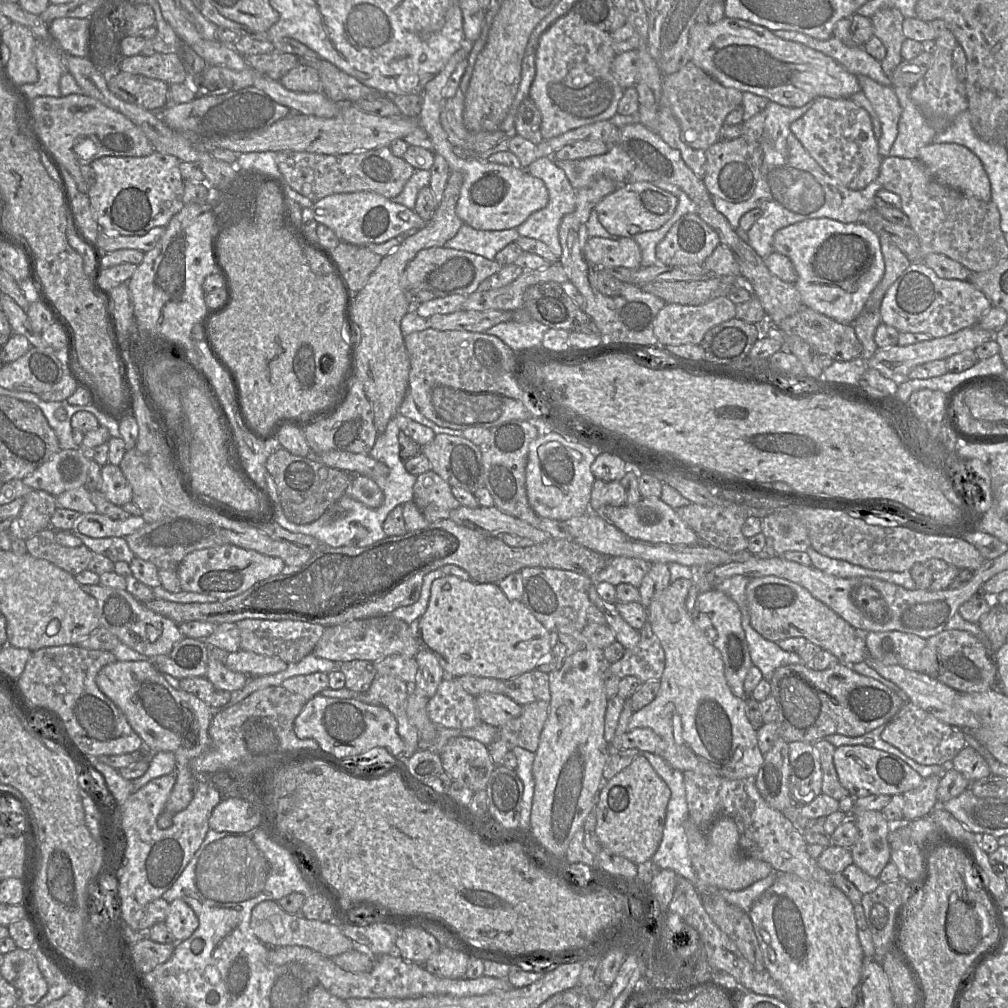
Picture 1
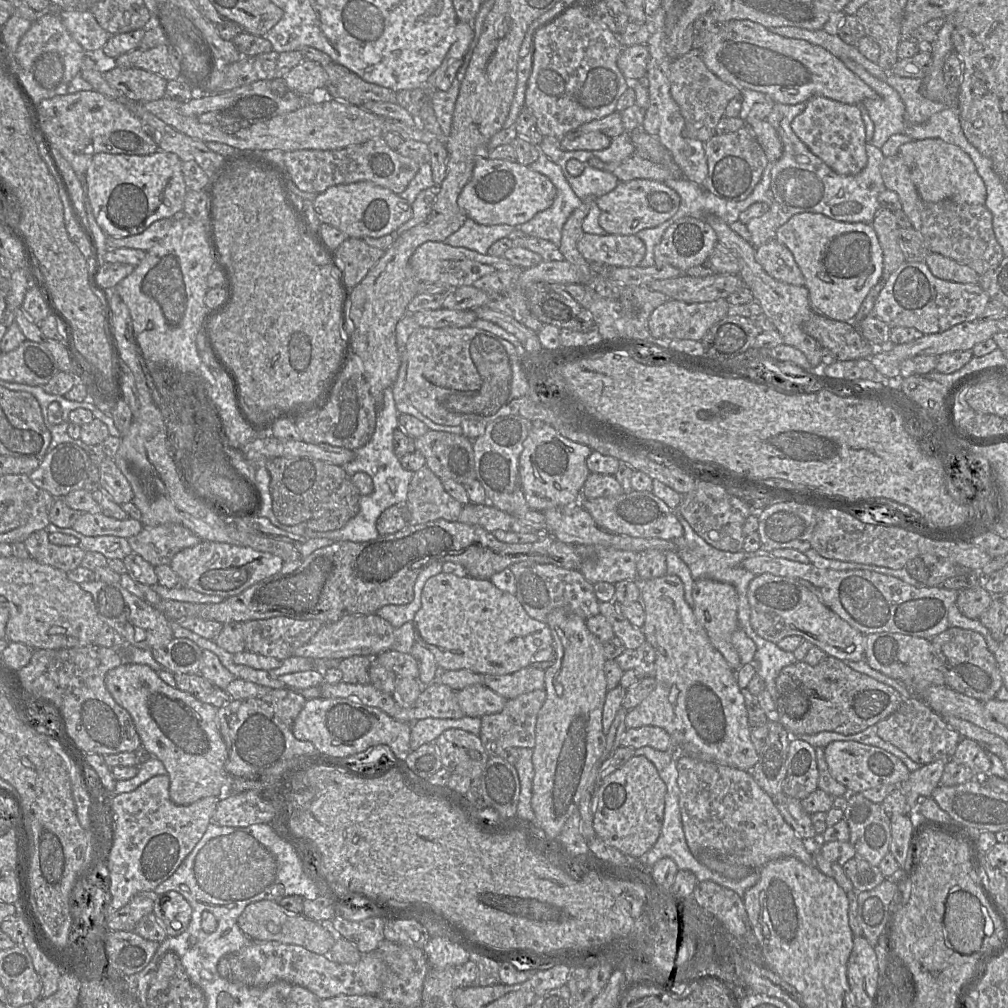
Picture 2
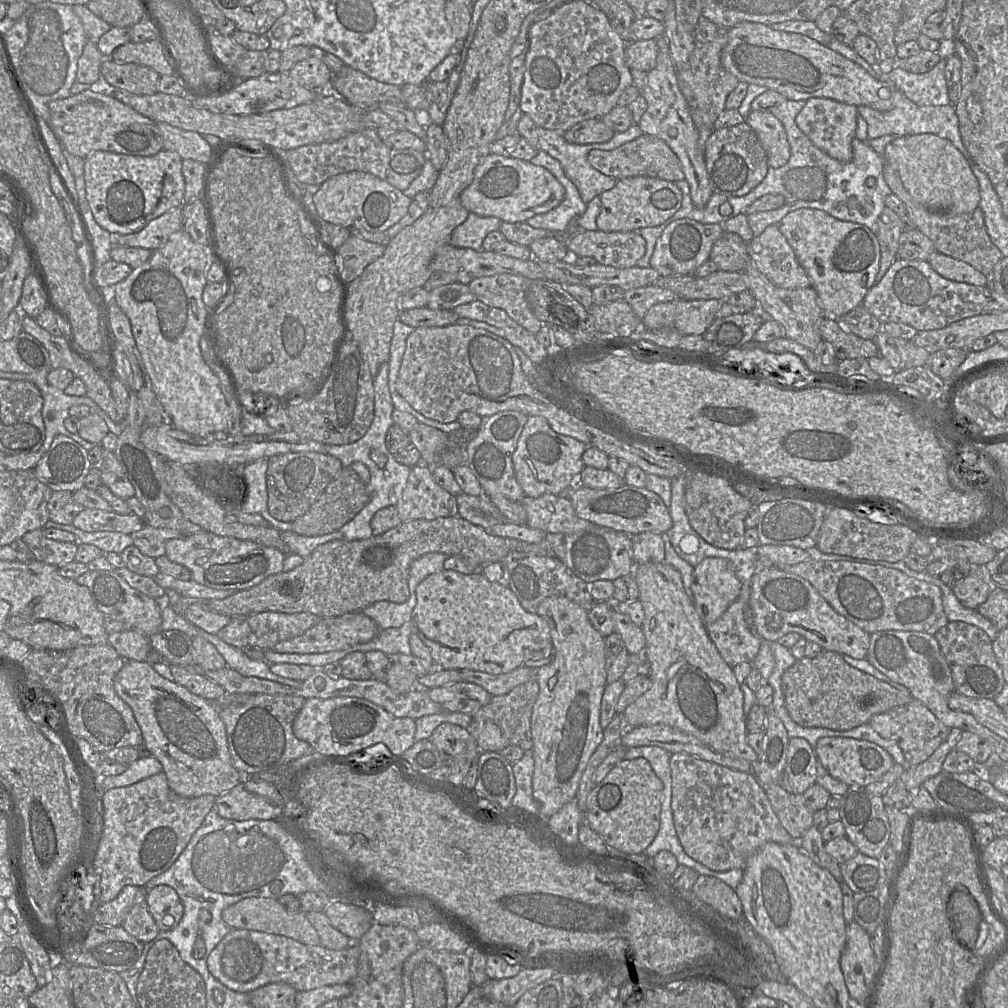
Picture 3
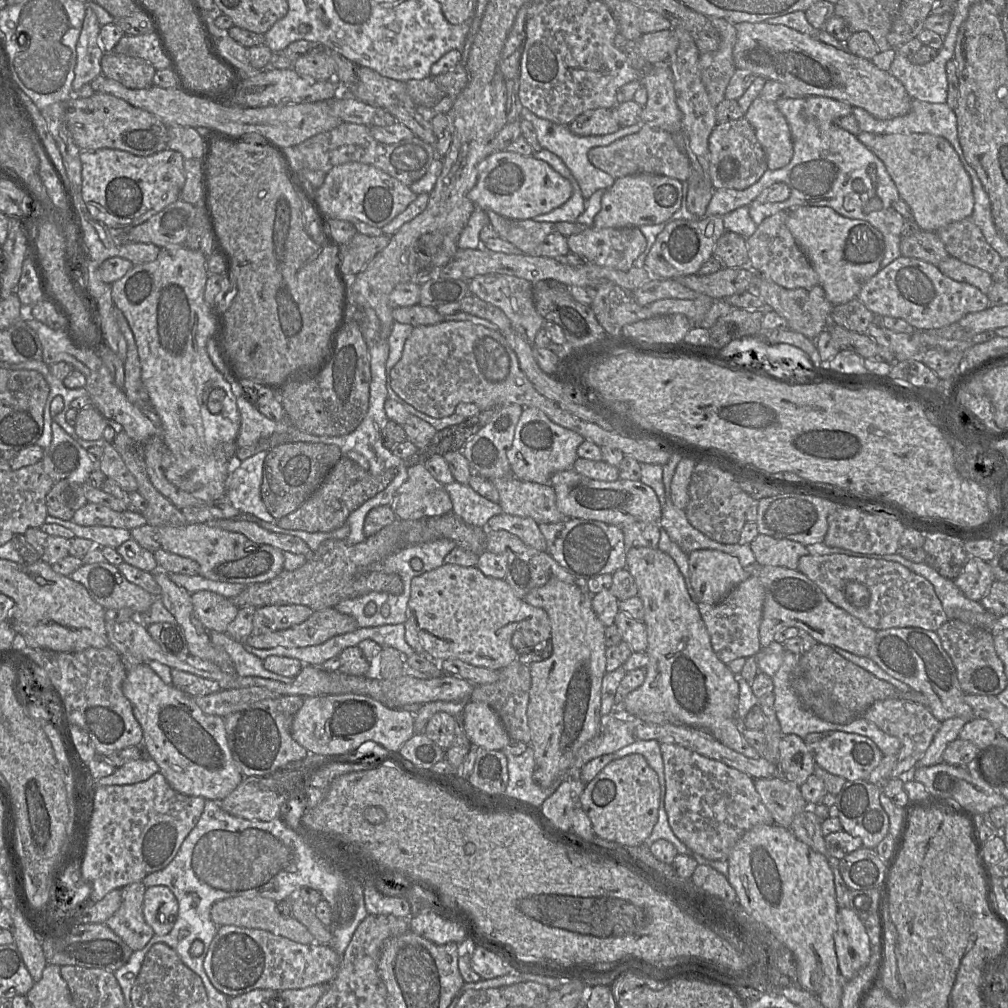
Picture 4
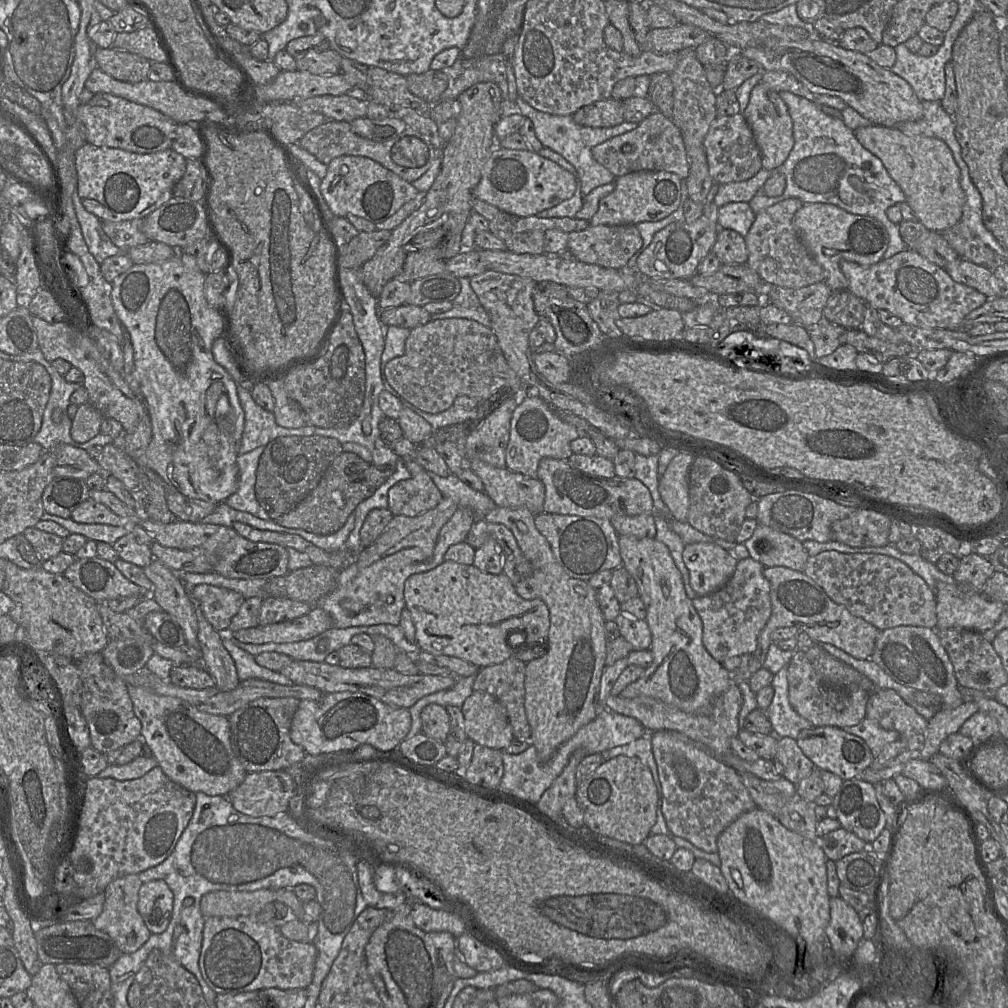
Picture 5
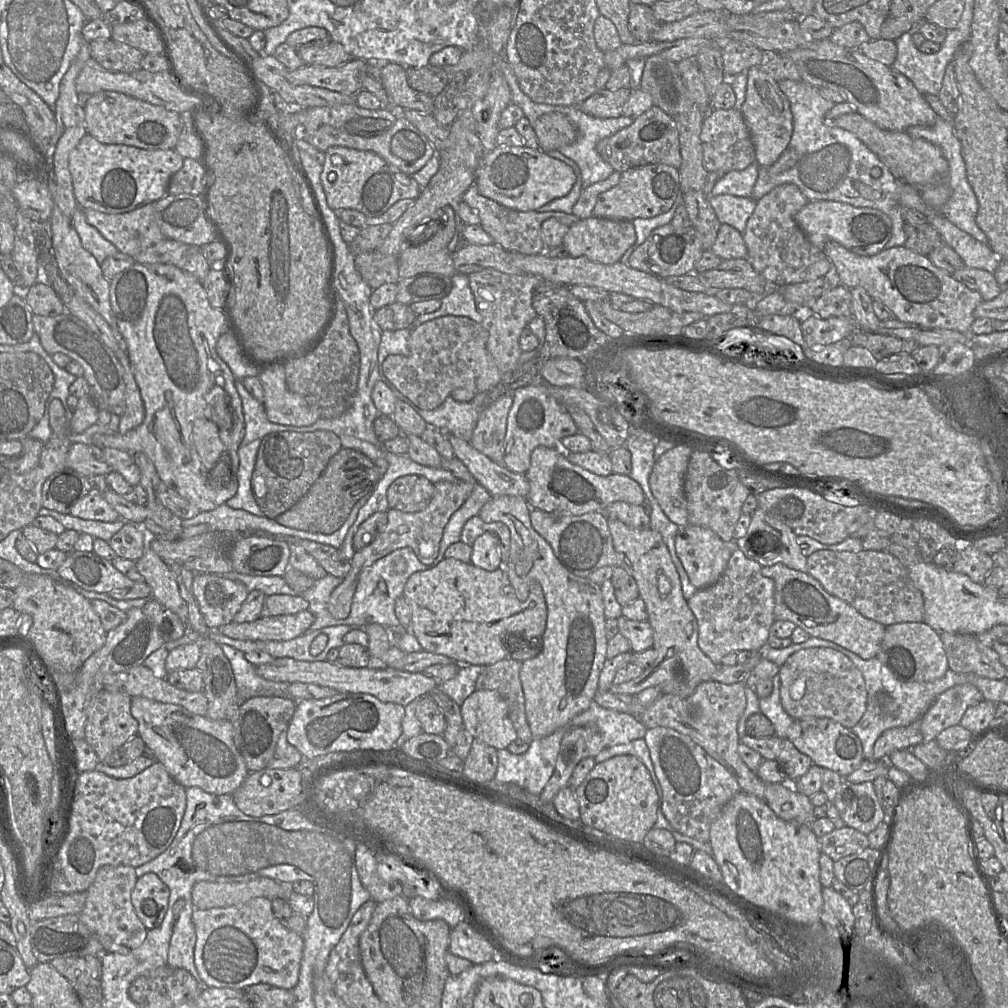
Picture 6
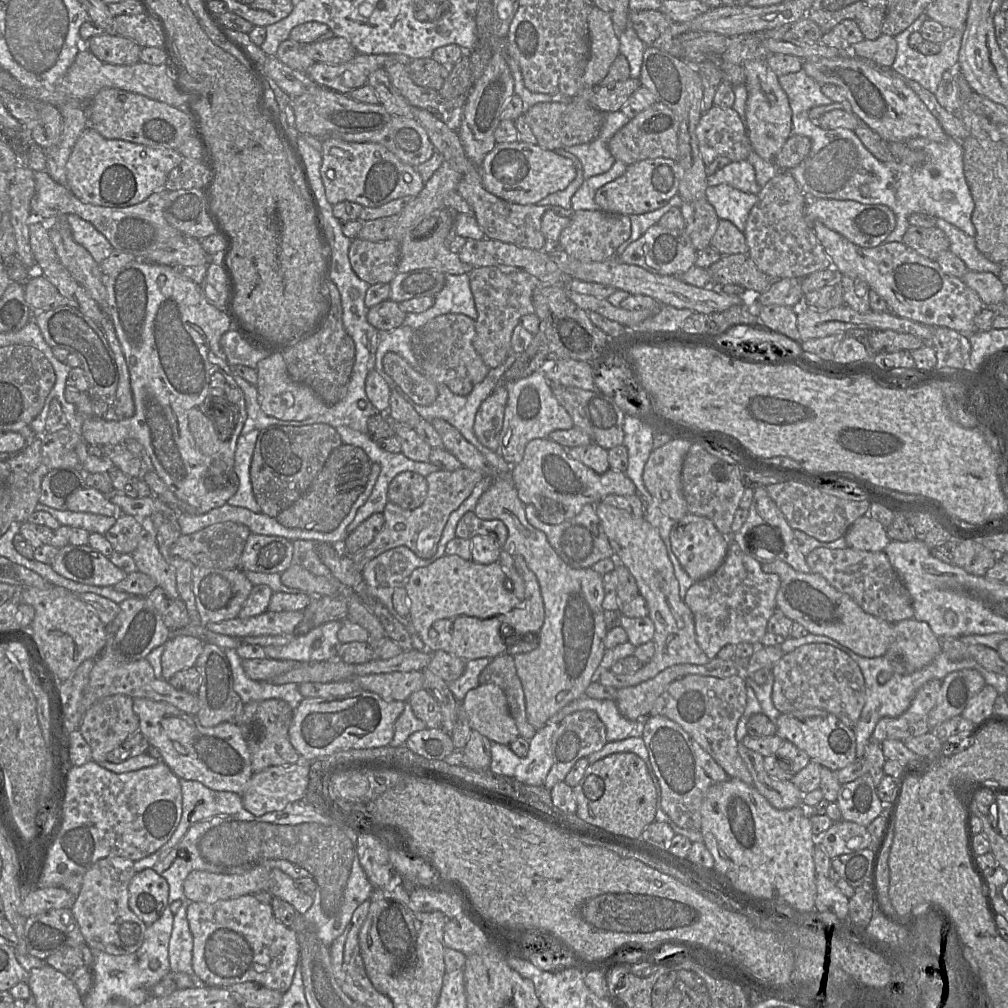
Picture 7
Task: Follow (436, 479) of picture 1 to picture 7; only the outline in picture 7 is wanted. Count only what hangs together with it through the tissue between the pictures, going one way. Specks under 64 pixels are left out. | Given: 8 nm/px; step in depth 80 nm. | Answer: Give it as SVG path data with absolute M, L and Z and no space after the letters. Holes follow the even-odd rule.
M414 471L397 474L388 486L388 501L407 510L413 510L423 504L427 497L426 478Z

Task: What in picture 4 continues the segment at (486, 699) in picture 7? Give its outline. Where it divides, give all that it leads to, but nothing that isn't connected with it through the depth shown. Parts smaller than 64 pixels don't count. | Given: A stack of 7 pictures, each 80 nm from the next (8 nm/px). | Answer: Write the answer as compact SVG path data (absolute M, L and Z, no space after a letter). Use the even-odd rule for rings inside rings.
M469 700L463 709L462 722L469 741L487 750L501 750L510 737L499 716L484 702Z

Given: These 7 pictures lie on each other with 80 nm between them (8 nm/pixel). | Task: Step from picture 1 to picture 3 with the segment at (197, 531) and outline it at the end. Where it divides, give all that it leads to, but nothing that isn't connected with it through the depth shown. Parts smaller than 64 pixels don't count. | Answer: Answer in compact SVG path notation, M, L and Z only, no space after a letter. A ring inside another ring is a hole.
M144 526L130 534L135 545L144 555L156 559L166 555L166 543L170 539L184 537L180 532L167 528Z

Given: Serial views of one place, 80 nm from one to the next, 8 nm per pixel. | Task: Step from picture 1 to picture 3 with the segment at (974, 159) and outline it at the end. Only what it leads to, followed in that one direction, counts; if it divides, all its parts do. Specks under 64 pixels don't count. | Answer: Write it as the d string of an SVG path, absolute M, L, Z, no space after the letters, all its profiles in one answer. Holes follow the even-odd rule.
M935 134L898 136L887 144L883 158L895 167L913 199L926 208L963 214L979 207L979 182L968 160L948 139Z

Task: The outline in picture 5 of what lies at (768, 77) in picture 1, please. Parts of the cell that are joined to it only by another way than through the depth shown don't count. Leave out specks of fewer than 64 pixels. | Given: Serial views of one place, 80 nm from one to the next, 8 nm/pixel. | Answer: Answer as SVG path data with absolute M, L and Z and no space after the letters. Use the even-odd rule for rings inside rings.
M813 33L810 38L806 38L799 41L792 41L789 39L769 36L765 38L759 45L742 49L741 53L745 57L756 61L760 65L762 71L784 71L789 73L801 84L803 84L812 94L815 94L815 95L826 94L826 95L831 95L831 96L836 96L841 98L842 100L845 101L845 103L848 106L854 108L859 114L861 114L864 118L868 119L872 124L892 128L908 121L919 120L923 117L924 112L923 112L922 101L916 96L912 87L903 78L894 74L890 69L879 66L877 63L872 61L867 55L862 54L860 52L844 49L841 46L838 46L836 42L831 42L826 39L814 38Z

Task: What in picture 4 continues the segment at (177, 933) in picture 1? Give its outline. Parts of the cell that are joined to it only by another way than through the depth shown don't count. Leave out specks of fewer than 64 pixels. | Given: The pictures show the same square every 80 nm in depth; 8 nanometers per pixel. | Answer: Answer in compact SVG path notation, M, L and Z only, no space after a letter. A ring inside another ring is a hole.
M163 885L147 887L143 900L143 916L156 935L168 934L177 919L178 901Z

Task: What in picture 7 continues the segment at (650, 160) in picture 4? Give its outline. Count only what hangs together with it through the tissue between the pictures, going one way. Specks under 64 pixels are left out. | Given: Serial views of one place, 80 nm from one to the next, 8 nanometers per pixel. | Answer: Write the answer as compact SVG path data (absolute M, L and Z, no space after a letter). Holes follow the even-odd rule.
M656 101L613 135L608 143L608 149L615 160L626 165L654 158L678 160L679 120L673 111L665 104Z

